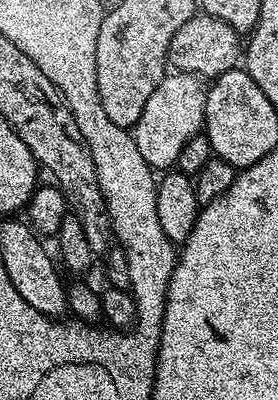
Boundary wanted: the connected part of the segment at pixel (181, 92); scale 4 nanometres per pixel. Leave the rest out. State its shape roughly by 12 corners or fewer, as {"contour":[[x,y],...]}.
{"contour":[[163,77],[136,122],[141,158],[172,169],[200,133],[204,81]]}

